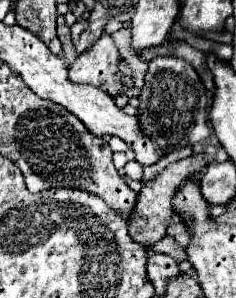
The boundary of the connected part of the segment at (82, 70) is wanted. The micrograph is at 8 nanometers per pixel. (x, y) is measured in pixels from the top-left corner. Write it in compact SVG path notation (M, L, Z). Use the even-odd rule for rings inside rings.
M104 33L88 51L80 53L78 59L70 65L68 79L72 83L88 83L100 87L108 95L116 97L132 89L132 71L120 71L120 65L126 65L120 57L112 37Z

